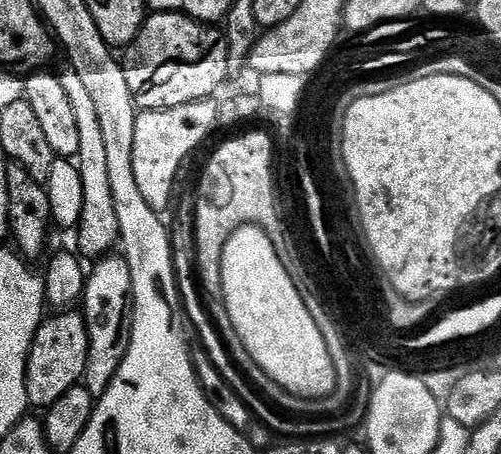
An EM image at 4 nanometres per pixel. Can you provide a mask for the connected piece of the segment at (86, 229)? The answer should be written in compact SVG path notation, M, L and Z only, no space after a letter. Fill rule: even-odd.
M68 67L62 68L59 76L63 83L63 91L67 94L67 100L75 114L75 120L79 127L79 151L75 158L75 164L82 176L83 183L83 209L81 222L75 229L77 245L92 259L100 259L110 252L109 249L119 241L119 219L115 216L115 203L111 200L111 183L107 176L107 154L103 140L103 134L99 128L99 118L95 111L94 103L85 88L85 85L75 75L75 71Z

